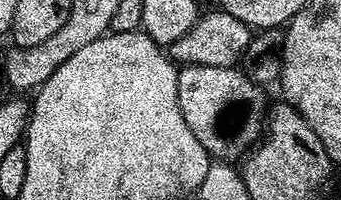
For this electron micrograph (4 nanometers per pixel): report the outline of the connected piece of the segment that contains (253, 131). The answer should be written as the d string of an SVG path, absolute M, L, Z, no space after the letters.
M183 66L178 73L180 113L184 113L184 121L188 121L188 129L192 129L192 133L196 133L196 141L200 141L200 145L204 145L208 154L218 161L241 160L259 142L264 131L264 112L268 107L262 91L263 88L259 84L253 83L246 76L245 70L239 69L237 66Z

